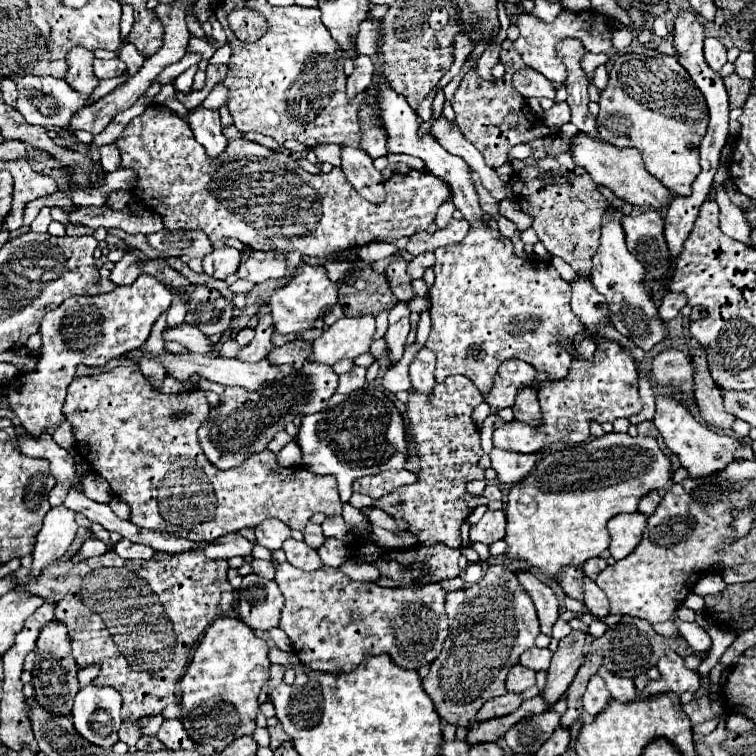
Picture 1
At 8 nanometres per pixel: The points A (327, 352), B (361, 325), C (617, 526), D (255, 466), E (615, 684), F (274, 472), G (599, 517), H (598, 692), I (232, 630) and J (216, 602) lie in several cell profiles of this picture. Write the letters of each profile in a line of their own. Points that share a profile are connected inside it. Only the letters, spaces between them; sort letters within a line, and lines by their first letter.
A B
C
D F
E
G
H
I
J

